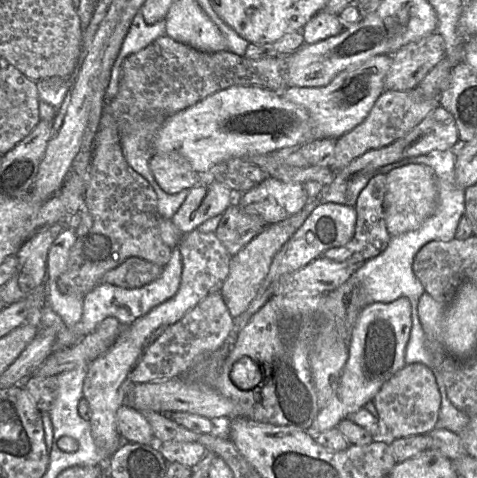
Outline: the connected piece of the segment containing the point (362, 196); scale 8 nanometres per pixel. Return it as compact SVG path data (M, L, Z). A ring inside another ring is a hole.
M376 174L360 192L354 206L356 210L356 226L351 240L343 246L327 250L321 257L335 262L363 264L365 261L378 256L386 249L391 239L386 227L384 210L384 201L387 192L386 178L386 174Z

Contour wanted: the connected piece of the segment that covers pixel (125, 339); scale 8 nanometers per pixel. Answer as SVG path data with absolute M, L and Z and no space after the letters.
M198 229L192 230L187 234L183 234L177 248L180 252L182 263L181 282L177 293L172 298L153 308L144 316L137 318L130 325L123 326L124 328L121 329L120 334L111 348L89 364L83 383L83 398L85 398L89 404L90 417L88 420L91 425L94 442L101 452L101 457L105 460L109 460L117 447L119 447L120 435L116 424L117 410L124 404L130 387L134 385L134 383L130 381L129 376L145 349L161 335L167 327L180 320L204 298L212 293L220 292L228 276L232 256L219 241L215 232L202 232Z

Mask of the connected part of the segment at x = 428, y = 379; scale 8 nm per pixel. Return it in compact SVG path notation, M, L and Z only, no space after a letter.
M422 363L406 365L386 381L374 396L381 421L382 434L387 440L427 434L436 426L441 406L441 394L434 371Z

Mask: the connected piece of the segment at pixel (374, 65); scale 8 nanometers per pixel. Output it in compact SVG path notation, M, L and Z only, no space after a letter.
M377 55L340 72L325 86L288 87L282 94L287 100L301 105L308 111L319 139L337 139L367 117L376 100L385 91L384 81L391 64L392 55Z

